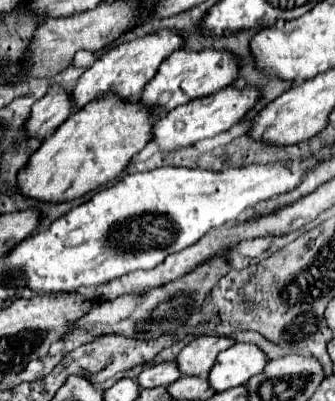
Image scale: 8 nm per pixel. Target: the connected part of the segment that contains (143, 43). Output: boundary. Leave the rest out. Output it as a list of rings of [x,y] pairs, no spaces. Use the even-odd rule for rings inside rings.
[[[162,28],[162,30],[156,30],[152,34],[146,34],[142,38],[134,38],[130,42],[122,42],[122,44],[116,44],[114,48],[106,50],[96,62],[92,68],[88,68],[76,88],[72,90],[72,102],[74,102],[74,110],[86,106],[88,102],[92,102],[94,98],[100,98],[104,96],[106,92],[114,92],[118,94],[120,98],[126,98],[126,100],[138,100],[140,94],[142,94],[142,88],[144,84],[148,84],[152,78],[154,78],[154,72],[158,72],[160,68],[160,62],[170,56],[172,52],[176,50],[182,50],[182,34],[176,32],[176,30],[168,30],[168,28]]]

